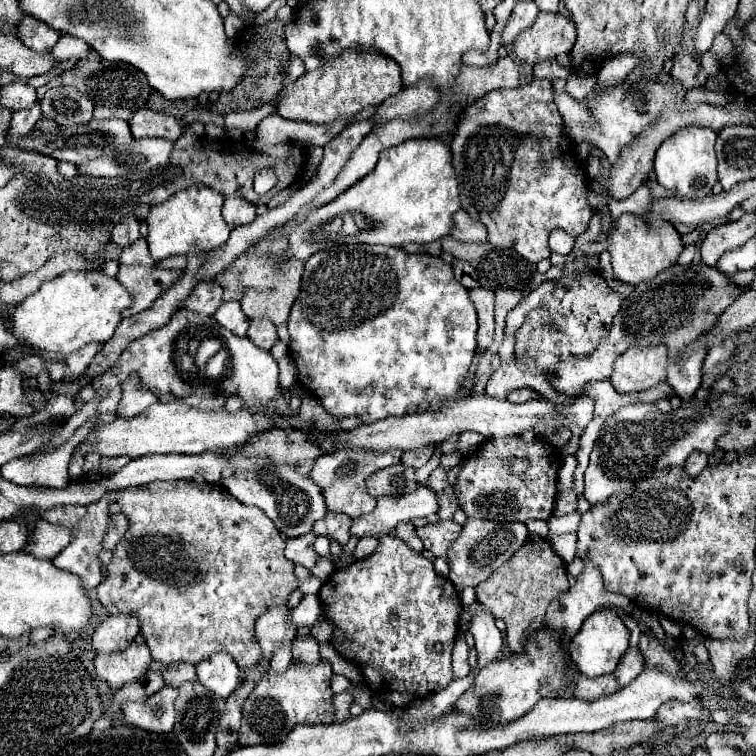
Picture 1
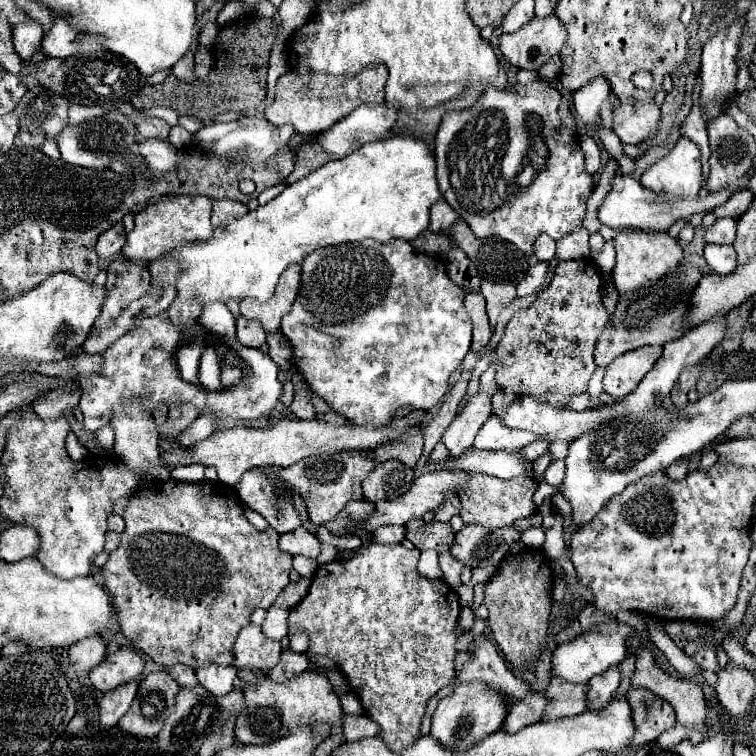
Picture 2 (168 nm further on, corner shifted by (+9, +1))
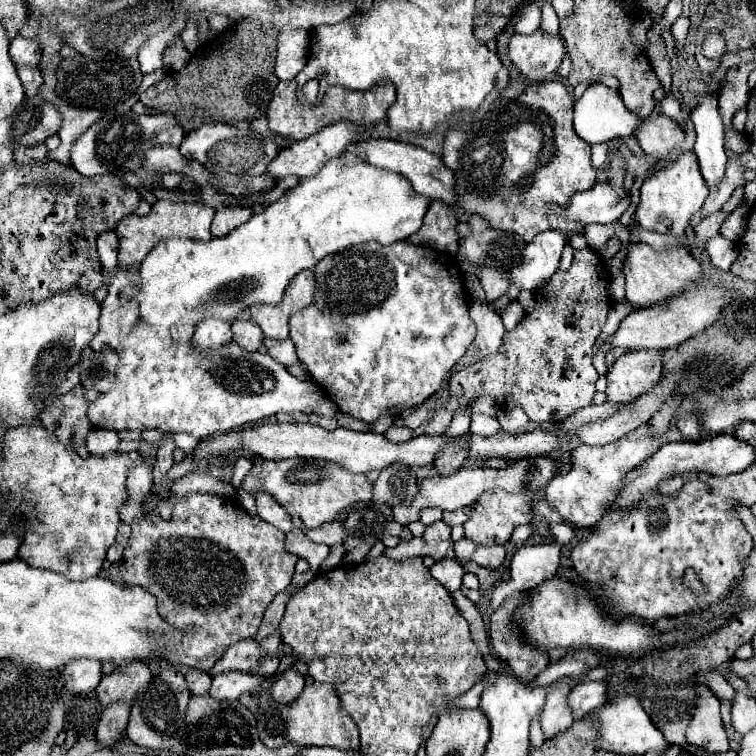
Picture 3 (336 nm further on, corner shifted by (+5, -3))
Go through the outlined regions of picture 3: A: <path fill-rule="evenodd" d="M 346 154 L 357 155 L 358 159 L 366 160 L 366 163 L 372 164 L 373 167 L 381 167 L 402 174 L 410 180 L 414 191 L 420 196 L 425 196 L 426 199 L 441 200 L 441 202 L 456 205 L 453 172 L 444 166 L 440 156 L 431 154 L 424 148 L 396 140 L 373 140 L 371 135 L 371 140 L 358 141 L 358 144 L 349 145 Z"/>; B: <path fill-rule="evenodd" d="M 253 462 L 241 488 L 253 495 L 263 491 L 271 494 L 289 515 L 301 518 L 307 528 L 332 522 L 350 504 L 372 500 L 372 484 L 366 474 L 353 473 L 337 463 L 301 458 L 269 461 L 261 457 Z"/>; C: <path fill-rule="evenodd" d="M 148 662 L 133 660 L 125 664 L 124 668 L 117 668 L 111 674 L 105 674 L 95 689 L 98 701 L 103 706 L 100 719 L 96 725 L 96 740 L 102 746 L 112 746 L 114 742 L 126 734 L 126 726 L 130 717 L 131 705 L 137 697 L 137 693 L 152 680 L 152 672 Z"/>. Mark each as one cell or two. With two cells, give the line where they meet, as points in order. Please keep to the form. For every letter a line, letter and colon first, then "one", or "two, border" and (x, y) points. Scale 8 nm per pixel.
A: one
B: one
C: two, border (130, 705), (120, 700), (103, 707)

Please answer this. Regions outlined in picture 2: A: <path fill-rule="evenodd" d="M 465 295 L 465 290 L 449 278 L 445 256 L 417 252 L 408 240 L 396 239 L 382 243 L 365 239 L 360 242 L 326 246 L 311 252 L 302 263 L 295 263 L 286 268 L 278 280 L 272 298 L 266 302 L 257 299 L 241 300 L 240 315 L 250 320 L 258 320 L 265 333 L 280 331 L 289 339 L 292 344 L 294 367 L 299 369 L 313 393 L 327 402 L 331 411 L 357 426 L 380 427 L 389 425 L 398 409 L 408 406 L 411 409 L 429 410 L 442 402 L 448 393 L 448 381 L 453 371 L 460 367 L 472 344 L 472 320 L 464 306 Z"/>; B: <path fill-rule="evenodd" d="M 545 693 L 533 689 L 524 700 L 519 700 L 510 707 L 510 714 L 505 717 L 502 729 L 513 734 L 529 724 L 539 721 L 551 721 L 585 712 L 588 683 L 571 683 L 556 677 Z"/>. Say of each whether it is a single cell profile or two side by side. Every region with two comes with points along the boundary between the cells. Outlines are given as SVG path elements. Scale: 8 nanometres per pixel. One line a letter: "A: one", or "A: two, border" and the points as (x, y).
A: two, border (302, 263), (297, 294), (288, 312), (280, 320), (280, 330)
B: two, border (544, 693), (548, 703), (544, 708), (542, 720)

